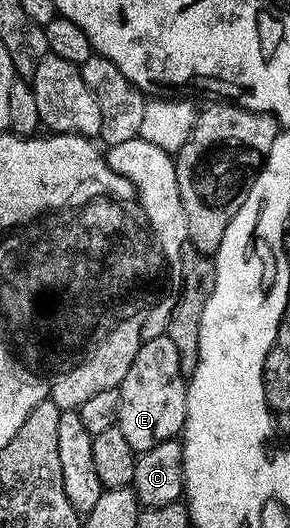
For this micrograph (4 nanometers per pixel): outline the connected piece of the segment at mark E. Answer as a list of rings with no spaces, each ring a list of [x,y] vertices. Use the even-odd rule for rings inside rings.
[[[167,334],[145,339],[138,354],[134,354],[134,363],[120,383],[116,419],[116,427],[122,430],[133,452],[145,452],[183,433],[188,413],[188,385],[186,372],[180,369],[180,364],[182,357],[178,354],[178,346],[170,342]]]

